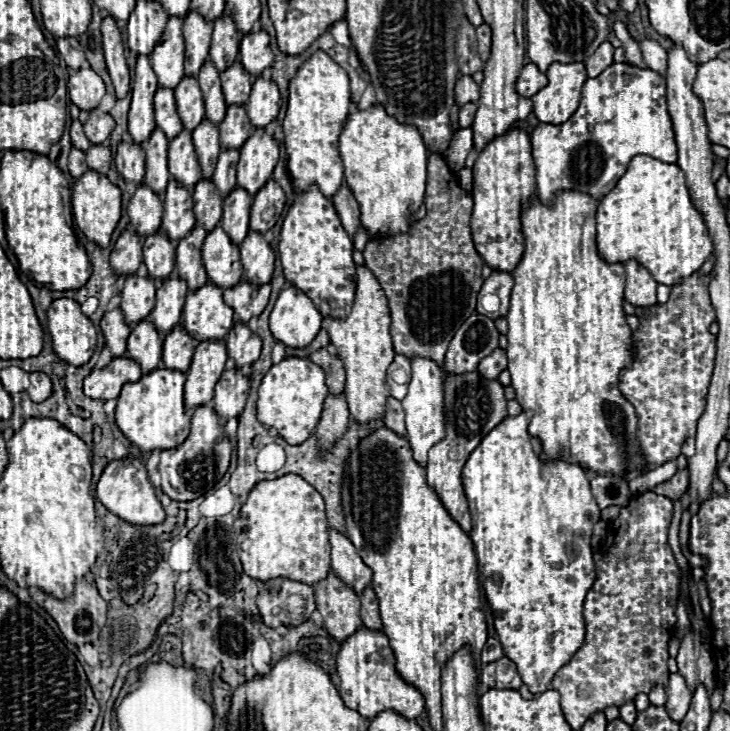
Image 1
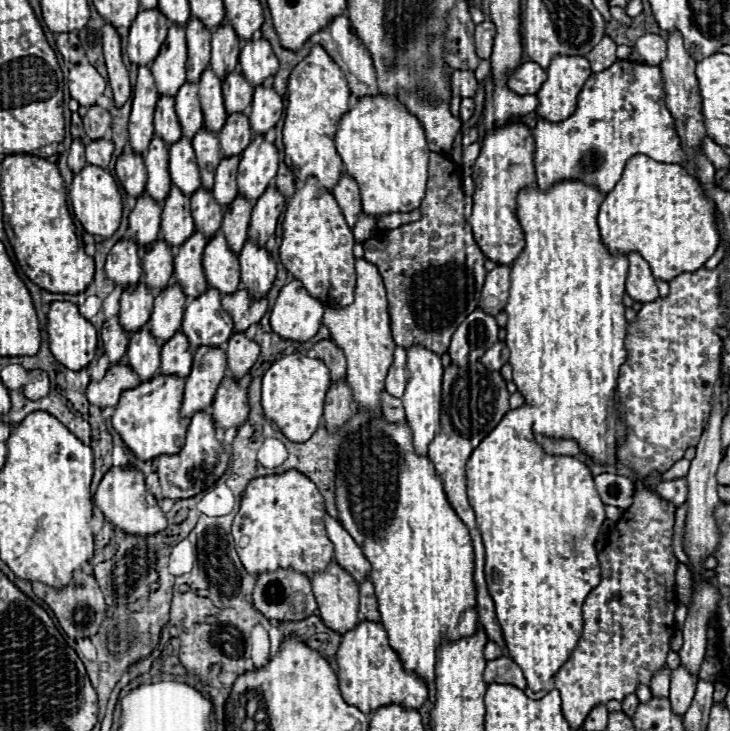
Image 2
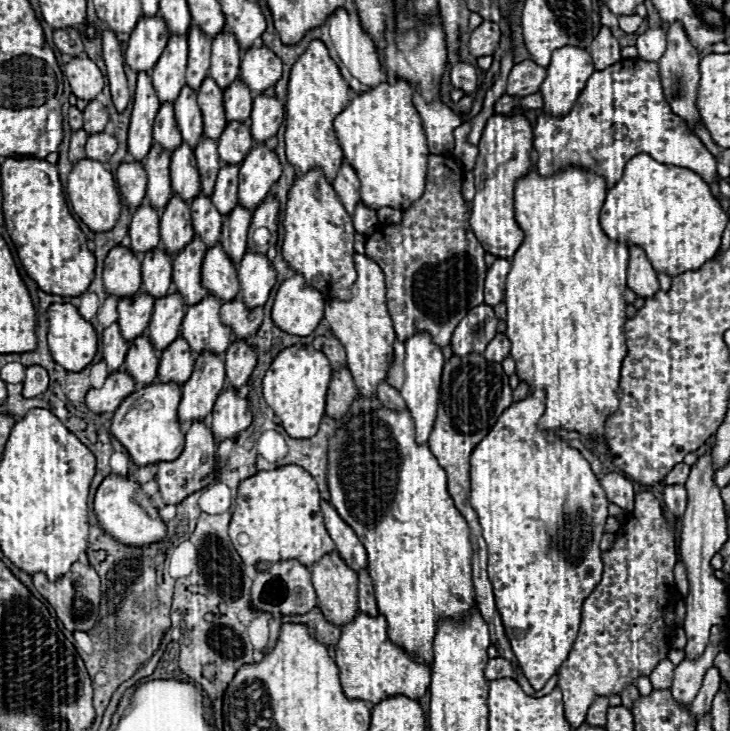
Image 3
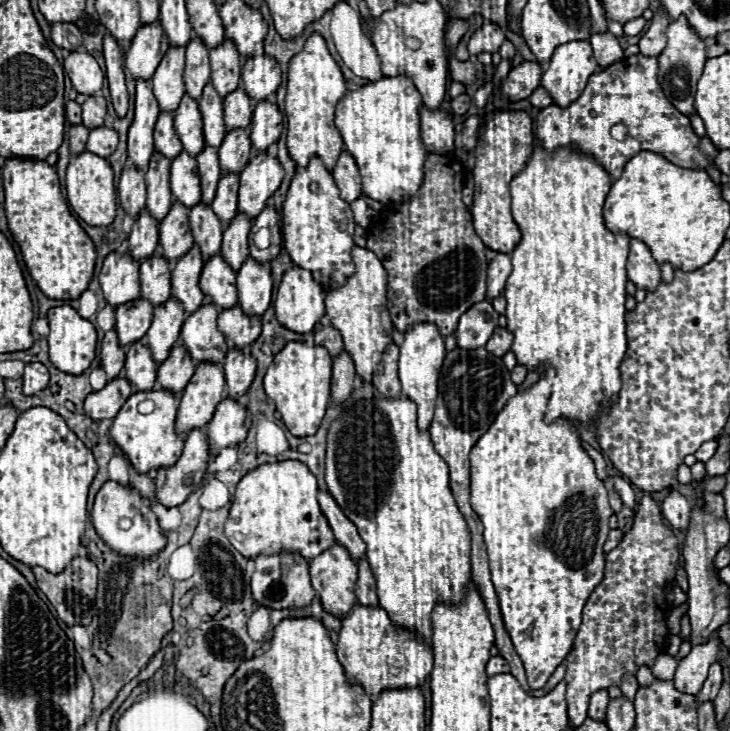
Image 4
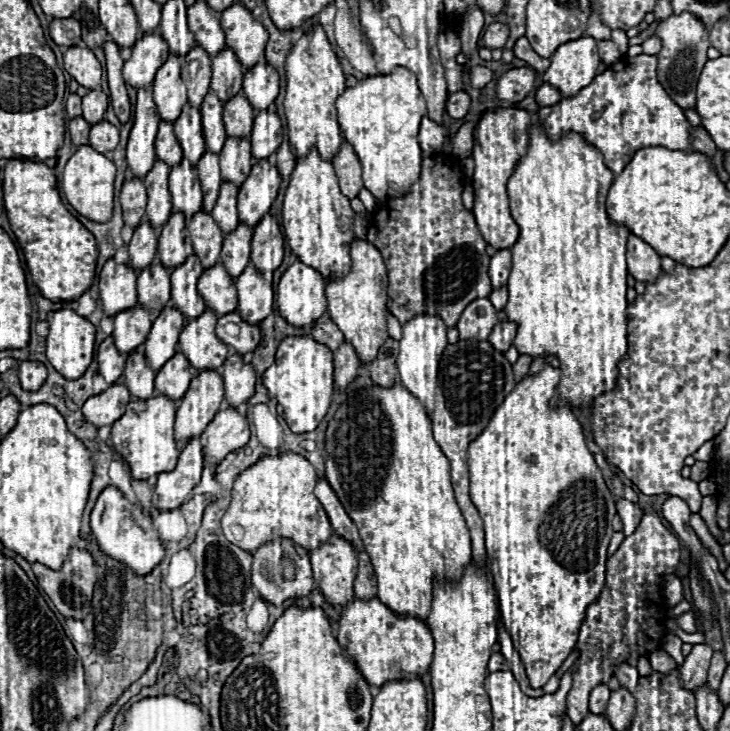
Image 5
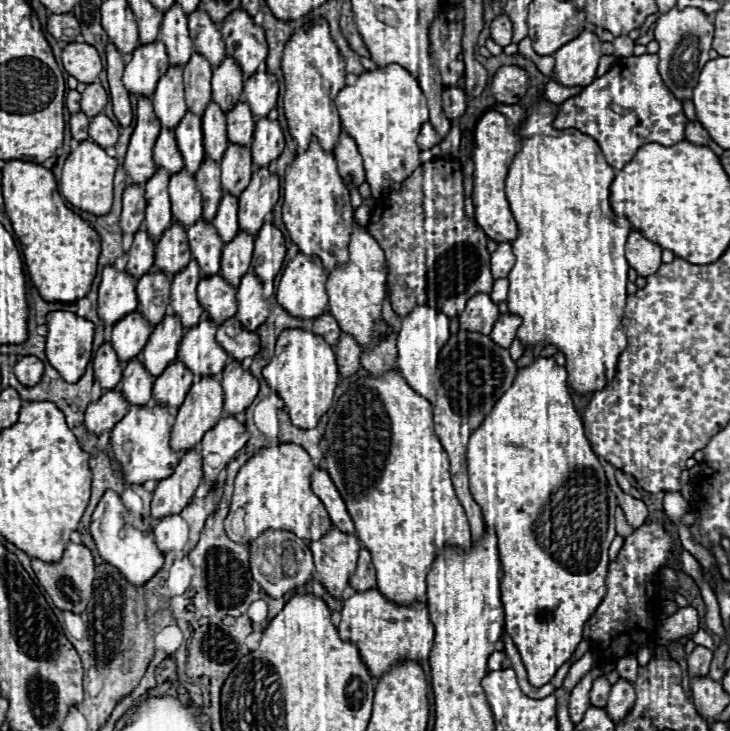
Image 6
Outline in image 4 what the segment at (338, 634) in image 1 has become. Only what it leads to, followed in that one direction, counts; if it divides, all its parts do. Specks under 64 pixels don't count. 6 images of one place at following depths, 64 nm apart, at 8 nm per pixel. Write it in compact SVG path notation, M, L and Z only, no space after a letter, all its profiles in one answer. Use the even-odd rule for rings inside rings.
M334 542L318 558L310 560L310 576L324 610L344 618L356 604L354 586L358 578L358 566L348 550Z

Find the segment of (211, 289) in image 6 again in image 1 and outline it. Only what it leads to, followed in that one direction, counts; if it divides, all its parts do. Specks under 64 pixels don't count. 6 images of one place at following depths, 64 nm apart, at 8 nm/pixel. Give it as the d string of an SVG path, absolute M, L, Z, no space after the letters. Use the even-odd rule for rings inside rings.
M218 226L206 236L202 246L204 268L208 272L208 280L218 288L234 288L242 278L242 264L238 246L232 244L228 234Z

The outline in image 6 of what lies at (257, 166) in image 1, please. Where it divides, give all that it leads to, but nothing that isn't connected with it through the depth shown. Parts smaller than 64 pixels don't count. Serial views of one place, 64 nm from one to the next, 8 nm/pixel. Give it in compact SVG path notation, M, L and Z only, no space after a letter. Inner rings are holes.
M260 168L252 174L248 188L242 192L240 200L240 228L248 234L256 236L266 220L266 216L274 210L280 198L280 182L276 174L270 174L268 168Z

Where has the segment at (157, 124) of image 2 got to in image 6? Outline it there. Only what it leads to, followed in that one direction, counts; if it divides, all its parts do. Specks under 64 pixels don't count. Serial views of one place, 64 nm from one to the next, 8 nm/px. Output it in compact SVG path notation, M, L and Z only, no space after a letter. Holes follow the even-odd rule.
M170 130L160 132L156 146L154 146L154 162L158 168L166 170L170 176L178 174L184 168L182 156L180 156L176 140L174 140L174 132L170 132Z

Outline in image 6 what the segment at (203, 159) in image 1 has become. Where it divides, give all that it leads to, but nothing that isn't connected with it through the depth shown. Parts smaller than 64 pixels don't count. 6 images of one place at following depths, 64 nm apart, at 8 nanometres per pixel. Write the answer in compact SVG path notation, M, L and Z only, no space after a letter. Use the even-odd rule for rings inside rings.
M206 158L200 166L200 170L196 172L196 182L202 194L202 202L204 202L204 214L202 218L206 222L214 220L214 214L218 212L220 200L222 200L222 186L220 186L220 166Z

